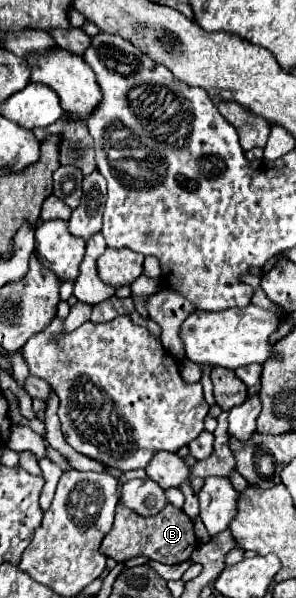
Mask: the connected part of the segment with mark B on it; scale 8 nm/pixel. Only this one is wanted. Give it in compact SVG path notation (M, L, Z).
M118 503L116 521L100 545L100 551L106 557L114 557L116 561L126 561L134 555L146 555L146 557L166 563L166 565L176 565L176 563L188 561L190 553L194 549L196 549L194 523L184 513L184 509L178 509L172 503L166 503L166 507L158 515L152 515L152 517L142 517L136 511L128 509L126 505Z

